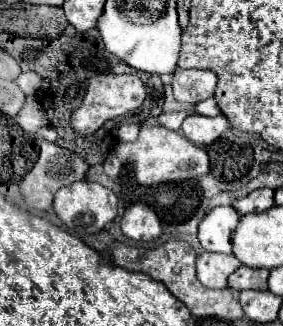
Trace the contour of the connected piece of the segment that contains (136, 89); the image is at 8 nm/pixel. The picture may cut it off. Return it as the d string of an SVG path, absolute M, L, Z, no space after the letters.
M93 74L87 80L87 92L85 92L85 98L83 98L79 110L75 110L69 118L69 126L81 136L95 134L107 120L113 120L117 116L123 116L127 112L135 112L137 108L141 108L145 96L147 96L145 84L141 82L139 76L131 76L131 74Z

